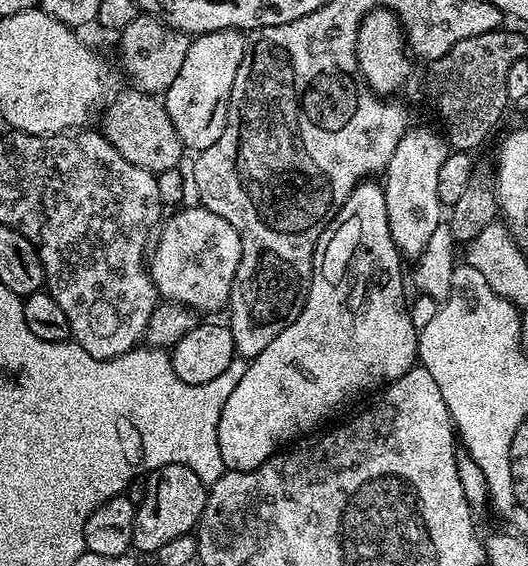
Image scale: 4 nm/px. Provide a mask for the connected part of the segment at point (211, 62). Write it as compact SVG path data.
M235 27L190 38L187 58L183 60L175 81L171 81L163 93L165 112L175 127L175 133L181 138L182 148L189 150L190 147L193 153L200 153L219 141L246 42L246 36Z

